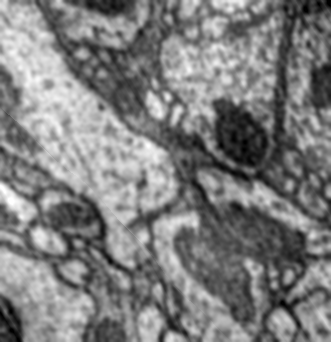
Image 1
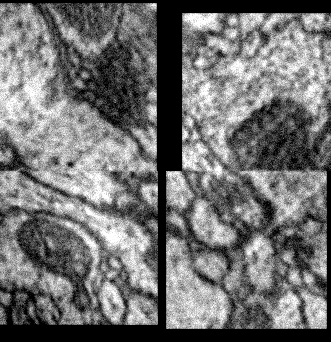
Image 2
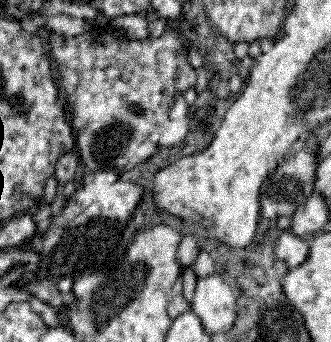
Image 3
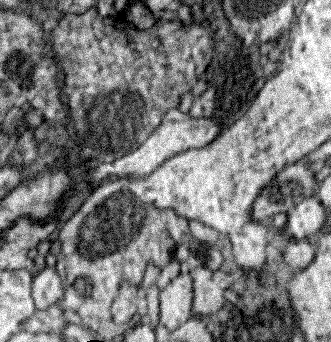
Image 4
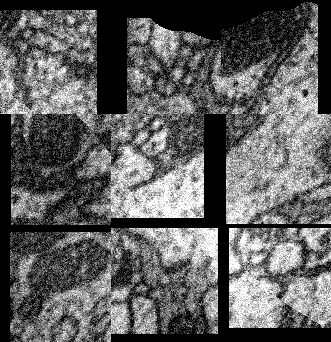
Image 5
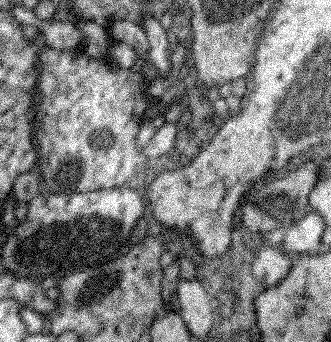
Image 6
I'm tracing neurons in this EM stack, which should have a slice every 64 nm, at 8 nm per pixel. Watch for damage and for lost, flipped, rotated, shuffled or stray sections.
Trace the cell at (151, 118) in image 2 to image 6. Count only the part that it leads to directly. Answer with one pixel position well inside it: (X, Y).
(162, 143)

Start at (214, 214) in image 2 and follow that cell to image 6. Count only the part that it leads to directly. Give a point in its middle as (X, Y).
(306, 235)

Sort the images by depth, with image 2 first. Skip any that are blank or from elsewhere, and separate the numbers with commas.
2, 4, 5, 1, 3, 6

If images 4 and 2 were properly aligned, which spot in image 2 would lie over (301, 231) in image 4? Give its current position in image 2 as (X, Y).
(206, 235)

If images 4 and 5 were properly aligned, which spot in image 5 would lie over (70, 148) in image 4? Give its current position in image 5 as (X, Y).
(35, 176)

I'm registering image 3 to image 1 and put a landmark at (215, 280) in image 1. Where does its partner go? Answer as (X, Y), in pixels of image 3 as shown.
(123, 296)

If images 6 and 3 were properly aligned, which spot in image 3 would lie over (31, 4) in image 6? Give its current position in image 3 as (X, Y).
(36, 5)

